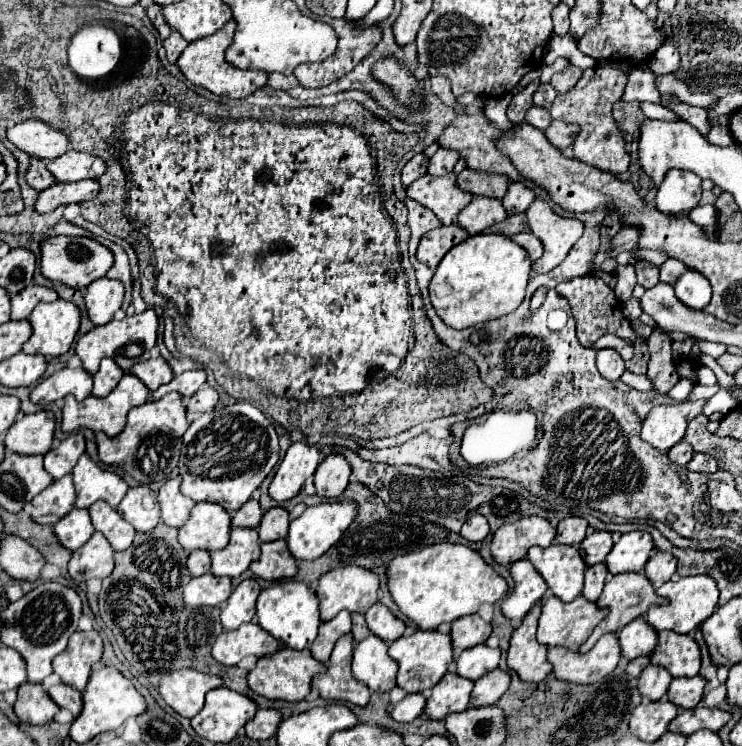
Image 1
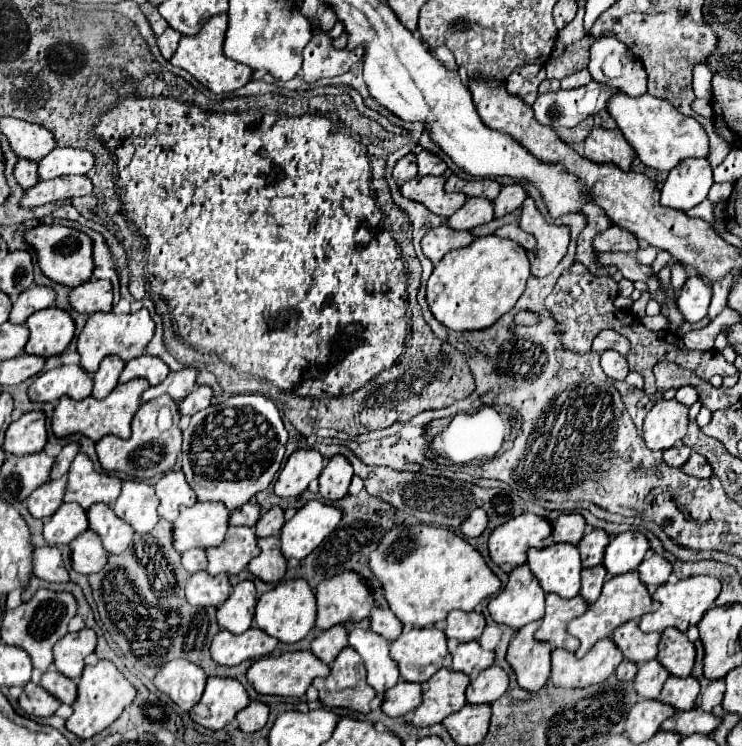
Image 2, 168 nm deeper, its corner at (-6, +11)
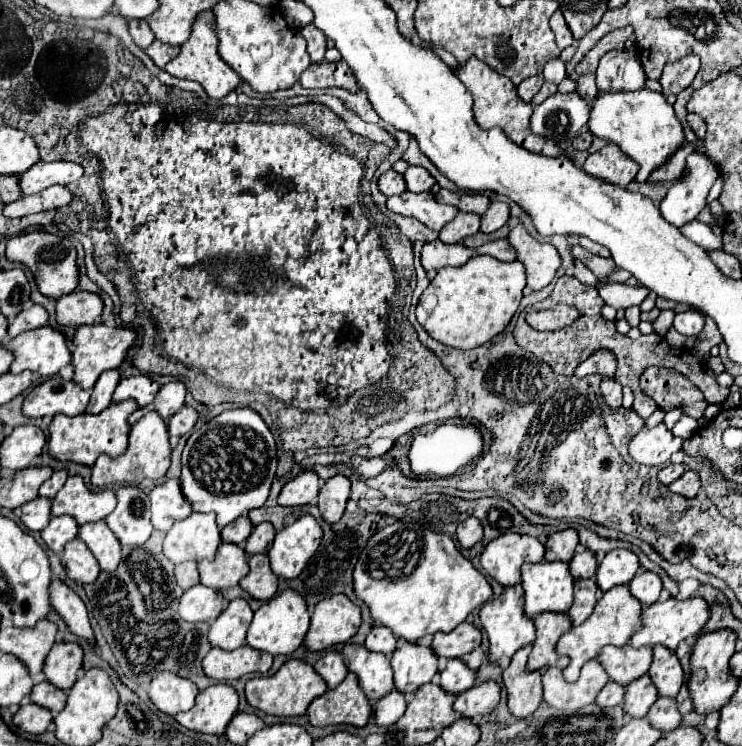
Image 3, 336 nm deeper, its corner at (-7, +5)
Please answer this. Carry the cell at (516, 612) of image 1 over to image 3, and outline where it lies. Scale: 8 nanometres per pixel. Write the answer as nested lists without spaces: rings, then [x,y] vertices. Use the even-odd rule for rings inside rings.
[[[514,585],[514,587],[506,587],[504,593],[498,599],[488,601],[482,609],[480,609],[480,621],[482,627],[488,635],[490,641],[490,661],[506,661],[510,659],[520,647],[534,643],[534,621],[526,619],[526,615],[522,615],[522,585]]]

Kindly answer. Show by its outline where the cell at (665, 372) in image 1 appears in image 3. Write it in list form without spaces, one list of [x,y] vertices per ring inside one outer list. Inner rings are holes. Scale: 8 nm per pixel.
[[[648,367],[640,377],[640,387],[648,397],[658,403],[658,407],[668,411],[680,405],[684,413],[692,415],[694,419],[700,419],[710,405],[706,403],[702,391],[694,387],[694,383],[672,369]]]

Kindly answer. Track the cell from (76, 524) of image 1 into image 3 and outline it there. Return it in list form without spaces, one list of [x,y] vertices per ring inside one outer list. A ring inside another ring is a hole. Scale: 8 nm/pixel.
[[[62,515],[62,517],[52,517],[48,527],[42,529],[42,539],[46,547],[54,553],[62,553],[64,545],[78,535],[78,523],[72,515]]]

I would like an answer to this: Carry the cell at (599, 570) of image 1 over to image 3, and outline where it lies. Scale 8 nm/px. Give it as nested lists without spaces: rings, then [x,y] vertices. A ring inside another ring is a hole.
[[[594,577],[574,583],[574,603],[568,611],[574,625],[584,623],[584,619],[592,615],[592,611],[596,607],[596,601],[598,601],[598,591],[600,589],[598,589]]]

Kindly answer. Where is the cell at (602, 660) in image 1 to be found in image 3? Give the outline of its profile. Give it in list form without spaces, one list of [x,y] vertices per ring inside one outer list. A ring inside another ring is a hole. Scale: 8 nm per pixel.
[[[590,659],[578,677],[576,683],[566,683],[562,679],[562,669],[550,667],[544,677],[544,701],[556,709],[564,711],[578,711],[584,705],[592,703],[602,687],[608,683],[606,671],[602,671],[602,665],[598,665],[598,659]]]

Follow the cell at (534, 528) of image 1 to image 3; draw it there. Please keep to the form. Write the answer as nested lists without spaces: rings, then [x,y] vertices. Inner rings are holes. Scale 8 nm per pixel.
[[[506,533],[492,539],[482,551],[482,567],[504,587],[520,583],[520,567],[526,561],[542,561],[544,543],[532,535]]]

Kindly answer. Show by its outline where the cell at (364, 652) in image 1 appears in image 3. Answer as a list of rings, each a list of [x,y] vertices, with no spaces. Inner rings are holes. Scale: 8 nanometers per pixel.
[[[346,643],[342,647],[342,655],[348,671],[354,671],[358,675],[360,687],[368,699],[372,701],[382,699],[394,689],[392,667],[386,655],[374,651],[370,653],[366,651],[364,645],[354,645],[354,643]]]

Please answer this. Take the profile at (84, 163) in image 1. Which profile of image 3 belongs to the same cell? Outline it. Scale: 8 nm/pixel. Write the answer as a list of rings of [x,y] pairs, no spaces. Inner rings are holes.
[[[40,161],[20,177],[24,195],[40,193],[50,185],[68,185],[84,175],[80,163],[74,161]]]

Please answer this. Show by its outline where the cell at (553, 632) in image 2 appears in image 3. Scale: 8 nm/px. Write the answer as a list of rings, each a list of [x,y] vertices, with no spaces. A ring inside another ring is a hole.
[[[558,613],[536,615],[534,625],[536,625],[538,633],[536,633],[532,653],[528,657],[528,669],[534,671],[534,669],[540,669],[544,665],[564,669],[568,659],[566,659],[566,655],[556,653],[556,643],[560,639],[560,635],[564,635],[572,627],[568,613],[562,613],[562,615],[558,615]]]

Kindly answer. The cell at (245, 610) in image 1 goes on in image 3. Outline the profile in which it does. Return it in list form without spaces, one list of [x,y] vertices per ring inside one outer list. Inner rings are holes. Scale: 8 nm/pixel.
[[[236,597],[212,623],[208,639],[212,647],[222,647],[226,651],[238,649],[246,641],[246,631],[252,621],[252,609],[244,597]]]

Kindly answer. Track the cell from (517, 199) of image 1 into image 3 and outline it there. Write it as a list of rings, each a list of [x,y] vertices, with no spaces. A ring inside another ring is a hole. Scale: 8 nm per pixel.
[[[494,201],[490,203],[488,211],[482,215],[482,233],[492,233],[498,231],[510,217],[510,207],[508,203]]]

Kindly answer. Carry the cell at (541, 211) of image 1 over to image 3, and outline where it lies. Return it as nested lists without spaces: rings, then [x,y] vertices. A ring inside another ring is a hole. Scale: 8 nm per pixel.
[[[518,223],[510,231],[508,241],[516,249],[518,261],[522,261],[526,267],[528,287],[534,291],[544,289],[554,279],[556,271],[562,265],[562,257],[556,251],[556,247],[550,243],[536,241],[522,223]]]

